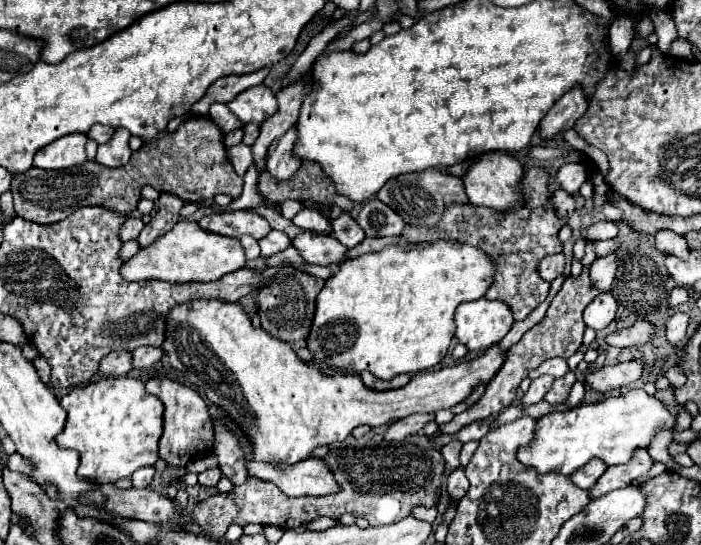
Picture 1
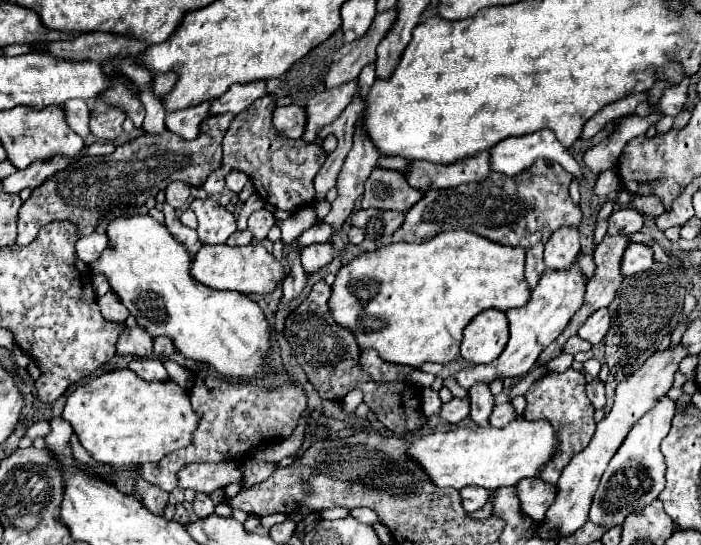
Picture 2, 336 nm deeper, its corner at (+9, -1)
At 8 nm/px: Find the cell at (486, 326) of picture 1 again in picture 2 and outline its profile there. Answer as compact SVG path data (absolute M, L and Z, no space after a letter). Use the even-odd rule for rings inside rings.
M481 311L463 331L461 357L473 365L491 363L501 355L509 339L509 323L503 311Z

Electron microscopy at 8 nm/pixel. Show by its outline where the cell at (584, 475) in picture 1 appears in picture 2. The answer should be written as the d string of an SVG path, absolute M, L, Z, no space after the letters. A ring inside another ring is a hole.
M521 479L517 483L517 497L521 499L521 509L533 521L541 521L547 507L555 501L557 487L543 479Z

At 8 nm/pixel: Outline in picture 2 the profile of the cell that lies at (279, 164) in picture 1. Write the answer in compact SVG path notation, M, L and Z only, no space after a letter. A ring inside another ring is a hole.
M351 81L343 87L335 87L333 91L323 91L311 97L305 105L305 133L301 139L305 143L315 143L317 133L341 115L341 111L351 103L355 91L357 81Z

